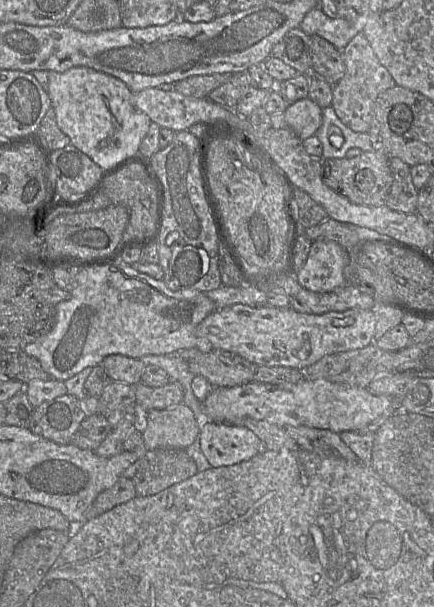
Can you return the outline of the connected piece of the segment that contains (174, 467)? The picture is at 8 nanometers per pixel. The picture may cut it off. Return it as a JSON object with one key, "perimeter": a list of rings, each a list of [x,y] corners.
{"perimeter":[[[157,448],[149,450],[137,462],[138,468],[132,480],[138,496],[156,494],[173,484],[190,478],[198,472],[195,461],[183,448]]]}

